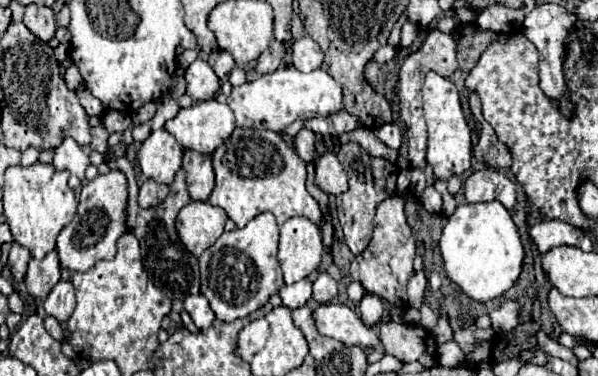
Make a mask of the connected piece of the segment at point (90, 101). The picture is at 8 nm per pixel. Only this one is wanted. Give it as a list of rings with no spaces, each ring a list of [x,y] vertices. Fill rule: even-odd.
[[[79,86],[77,88],[77,96],[79,96],[79,102],[81,102],[81,106],[87,110],[87,114],[89,116],[101,116],[103,114],[103,104],[101,104],[101,100],[97,100],[95,96],[91,96],[91,92],[85,88],[85,86]]]

